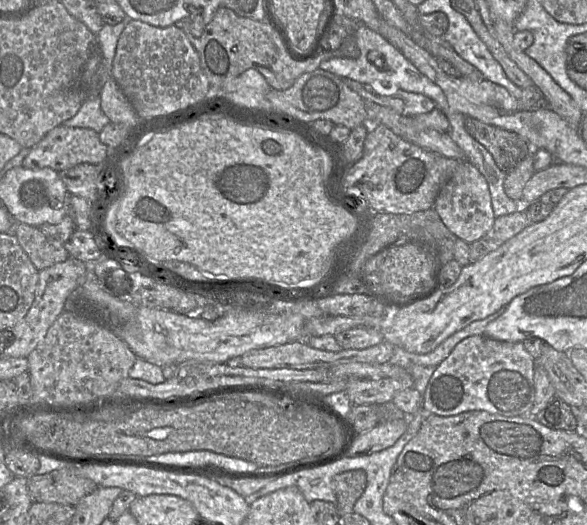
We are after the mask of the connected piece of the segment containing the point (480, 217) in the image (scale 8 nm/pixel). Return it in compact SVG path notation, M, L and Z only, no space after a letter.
M460 161L458 167L440 189L433 208L446 227L458 238L471 244L487 232L495 222L489 186L480 171L468 161Z

